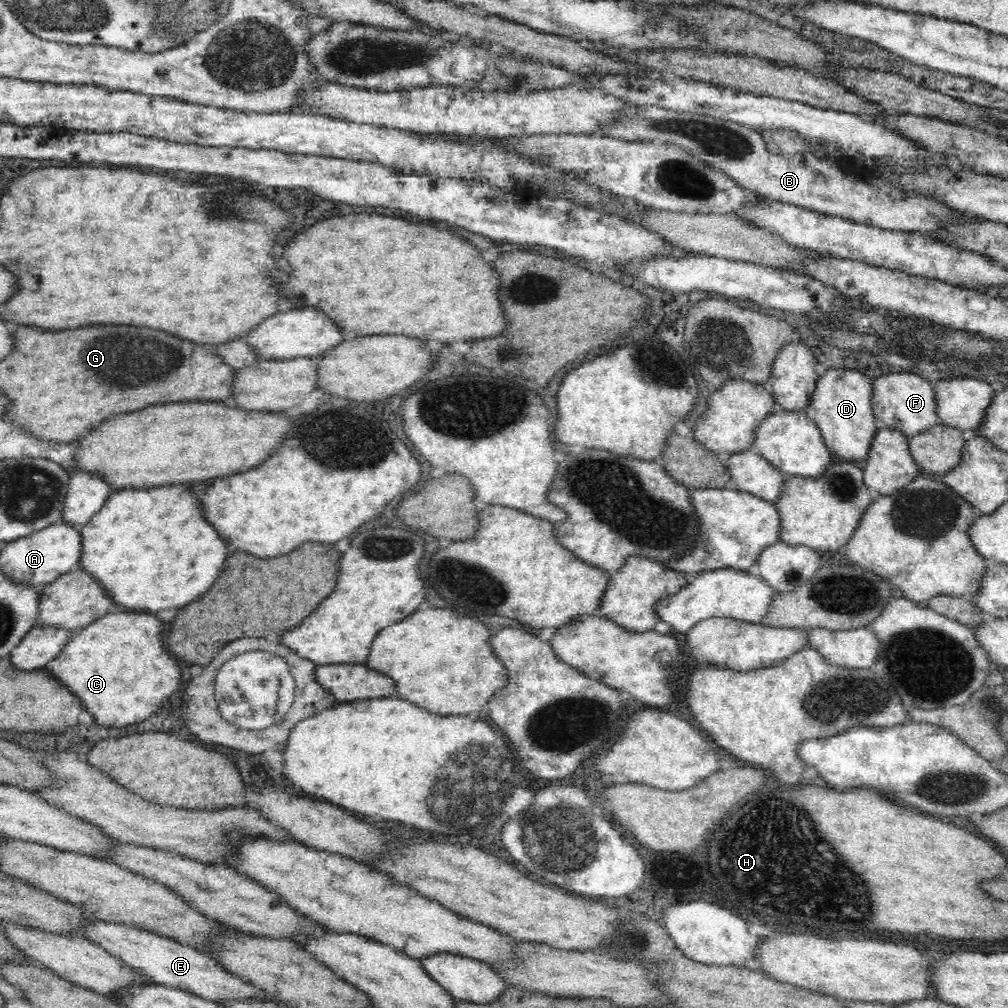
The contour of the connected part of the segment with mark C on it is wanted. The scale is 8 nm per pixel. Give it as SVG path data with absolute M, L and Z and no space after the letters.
M132 610L124 614L113 611L73 635L60 656L48 662L45 668L74 692L88 710L96 714L98 724L108 728L140 724L178 692L182 680L182 668L162 644L162 630L162 620L152 613Z

